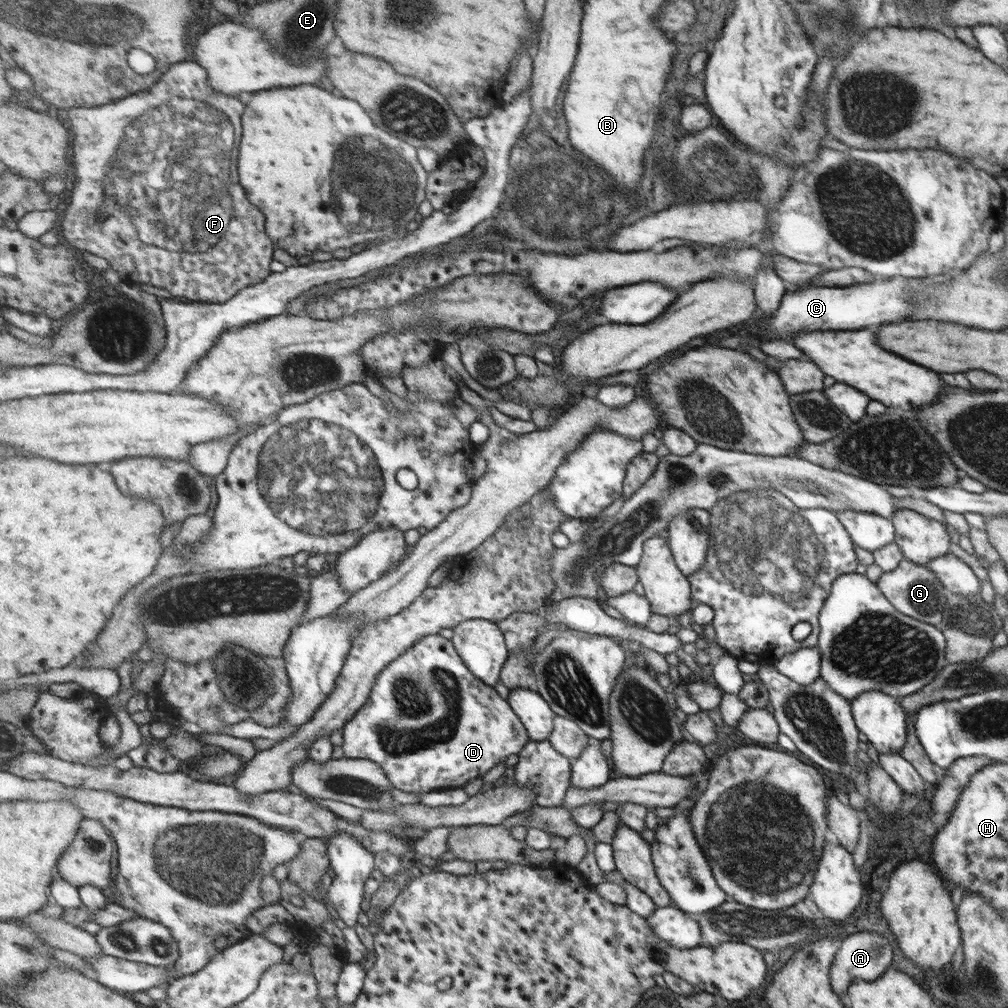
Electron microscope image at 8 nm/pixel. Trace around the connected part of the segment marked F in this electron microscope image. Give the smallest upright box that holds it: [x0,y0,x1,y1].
[59,60,275,303]

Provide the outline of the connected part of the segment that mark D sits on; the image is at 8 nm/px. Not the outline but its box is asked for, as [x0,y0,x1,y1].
[341,633,532,794]

